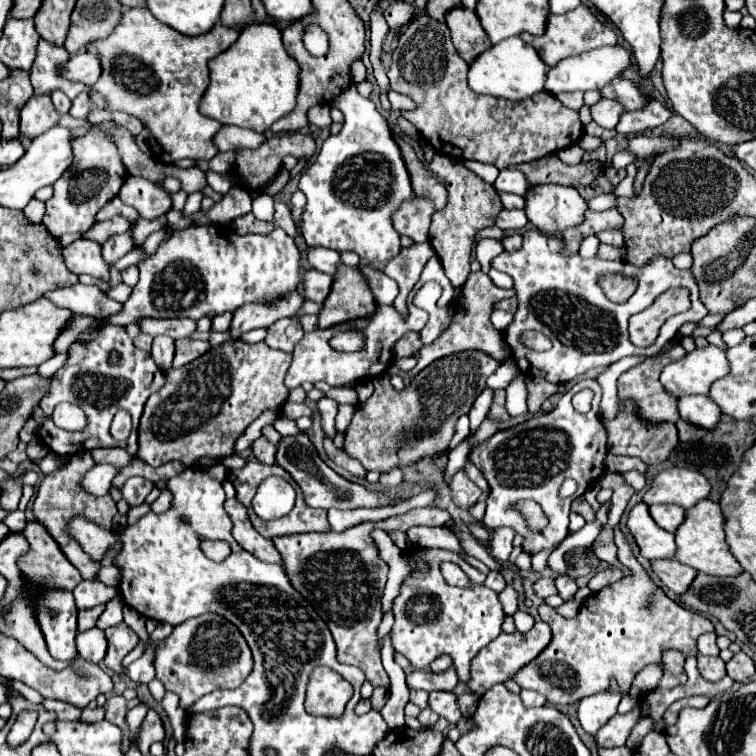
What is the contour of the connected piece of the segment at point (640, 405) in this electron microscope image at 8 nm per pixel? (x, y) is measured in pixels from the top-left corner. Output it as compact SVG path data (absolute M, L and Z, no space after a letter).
M673 343L673 347L671 347L669 351L665 351L665 353L661 353L661 355L655 355L655 357L647 357L647 359L645 359L643 363L639 363L637 367L625 371L625 373L619 377L619 383L617 383L617 387L619 387L619 399L633 399L635 405L637 405L639 415L641 415L643 419L647 419L647 421L673 421L673 423L675 423L675 421L679 419L677 399L663 389L663 385L659 383L659 373L661 373L661 369L663 369L667 363L671 363L671 361L683 357L683 355L685 355L685 349L683 349L681 345L677 345L677 343Z

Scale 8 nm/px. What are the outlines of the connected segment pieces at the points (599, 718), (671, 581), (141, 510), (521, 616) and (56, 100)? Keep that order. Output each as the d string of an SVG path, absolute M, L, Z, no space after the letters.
M603 691L603 693L595 693L587 699L583 699L579 703L579 721L581 727L595 735L615 713L617 713L617 705L621 701L621 693L619 691Z
M657 559L651 561L651 569L653 573L659 577L659 581L669 587L671 591L675 591L677 595L685 593L691 585L691 581L695 579L695 571L675 559Z
M143 502L141 505L131 508L126 515L127 524L136 523L143 515L147 514L149 511L151 511L151 506L146 502Z
M517 611L515 615L513 615L513 619L515 619L515 627L517 627L517 631L529 631L531 627L533 627L533 617L527 613L527 611Z
M53 91L53 93L51 93L51 99L53 99L53 105L55 105L55 109L57 109L59 113L67 113L67 111L69 111L71 101L69 101L69 97L67 97L63 91Z

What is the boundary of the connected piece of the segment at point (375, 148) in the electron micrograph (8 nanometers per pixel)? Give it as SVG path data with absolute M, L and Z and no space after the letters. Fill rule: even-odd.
M351 83L351 87L343 87L335 101L329 103L343 113L343 129L339 135L327 137L317 159L307 167L307 171L299 179L299 191L307 197L307 207L303 213L303 237L307 245L323 245L335 251L355 251L361 261L367 263L385 263L393 259L401 245L399 233L391 225L391 213L409 197L413 197L409 173L403 165L399 147L391 139L391 131L387 127L385 117L375 109L375 103L367 97L361 97Z

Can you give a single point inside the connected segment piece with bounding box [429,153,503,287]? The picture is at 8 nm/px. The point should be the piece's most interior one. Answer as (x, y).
(472, 204)

